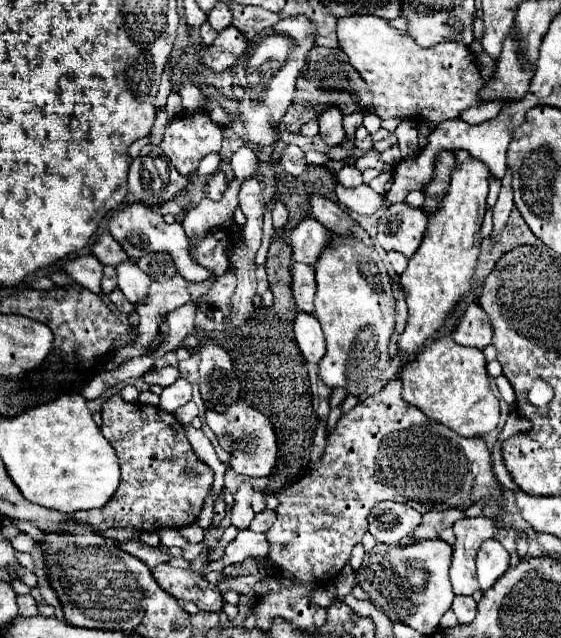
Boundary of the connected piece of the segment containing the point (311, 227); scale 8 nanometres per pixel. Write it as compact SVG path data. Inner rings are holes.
M306 217L290 233L274 233L274 237L286 237L292 245L294 261L308 265L314 265L320 259L320 253L324 253L322 249L332 241L332 233L312 217Z

